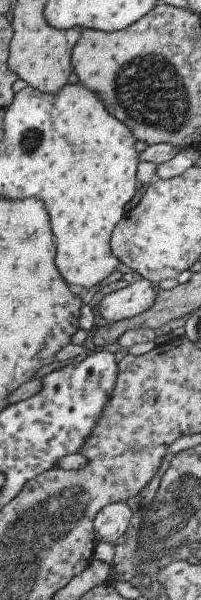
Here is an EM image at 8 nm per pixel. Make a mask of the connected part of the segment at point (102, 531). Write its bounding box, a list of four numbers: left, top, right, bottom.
[93,502,132,545]

